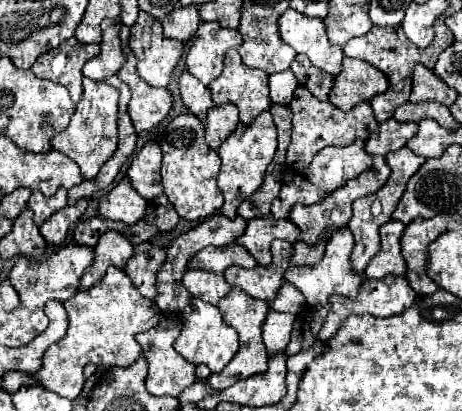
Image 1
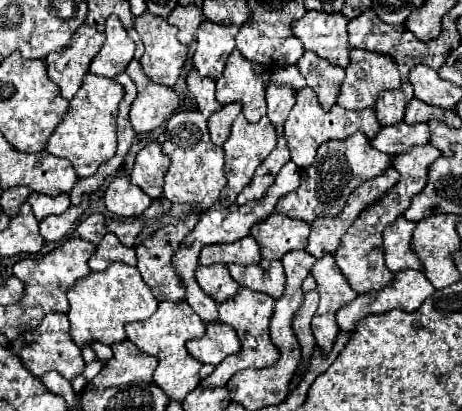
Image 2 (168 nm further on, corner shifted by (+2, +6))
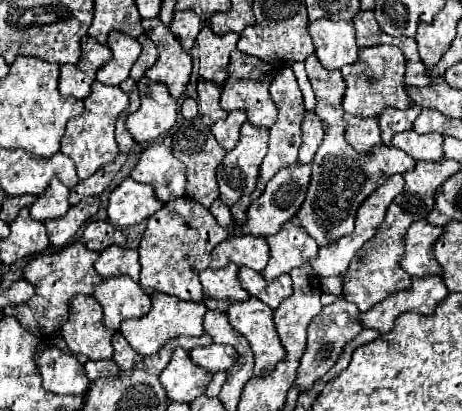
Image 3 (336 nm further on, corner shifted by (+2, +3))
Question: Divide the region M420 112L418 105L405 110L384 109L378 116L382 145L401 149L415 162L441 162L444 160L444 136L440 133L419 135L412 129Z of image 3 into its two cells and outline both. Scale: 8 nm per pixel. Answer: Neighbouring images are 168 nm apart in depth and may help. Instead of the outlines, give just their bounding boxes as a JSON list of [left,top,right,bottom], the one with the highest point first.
[[378,105,421,148],[392,130,444,162]]

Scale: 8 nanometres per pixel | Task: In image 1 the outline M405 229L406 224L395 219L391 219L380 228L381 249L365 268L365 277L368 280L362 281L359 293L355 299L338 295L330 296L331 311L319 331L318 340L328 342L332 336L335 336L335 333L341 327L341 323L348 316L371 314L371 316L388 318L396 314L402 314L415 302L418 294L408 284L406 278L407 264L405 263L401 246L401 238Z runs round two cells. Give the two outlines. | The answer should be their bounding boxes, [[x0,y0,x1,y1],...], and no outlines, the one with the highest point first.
[[365,219,407,279],[317,274,418,342]]

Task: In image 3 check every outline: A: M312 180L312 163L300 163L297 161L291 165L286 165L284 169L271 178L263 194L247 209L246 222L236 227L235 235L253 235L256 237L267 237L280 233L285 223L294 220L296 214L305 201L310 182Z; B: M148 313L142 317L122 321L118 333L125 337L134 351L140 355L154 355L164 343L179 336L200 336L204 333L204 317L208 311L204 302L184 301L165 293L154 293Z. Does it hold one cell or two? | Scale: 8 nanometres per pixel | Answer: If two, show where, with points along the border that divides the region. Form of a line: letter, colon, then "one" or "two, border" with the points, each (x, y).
A: one
B: one

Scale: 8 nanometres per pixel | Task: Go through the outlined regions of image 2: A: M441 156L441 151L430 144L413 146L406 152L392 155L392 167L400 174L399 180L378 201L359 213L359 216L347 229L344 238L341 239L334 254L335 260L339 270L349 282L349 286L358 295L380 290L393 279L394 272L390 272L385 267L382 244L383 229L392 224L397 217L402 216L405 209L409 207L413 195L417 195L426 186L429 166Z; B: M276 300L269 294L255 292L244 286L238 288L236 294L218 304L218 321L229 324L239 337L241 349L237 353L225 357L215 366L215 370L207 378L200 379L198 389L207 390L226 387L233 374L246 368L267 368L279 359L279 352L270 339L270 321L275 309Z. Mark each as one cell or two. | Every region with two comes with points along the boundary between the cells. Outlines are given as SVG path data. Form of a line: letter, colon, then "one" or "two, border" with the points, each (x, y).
A: one
B: one

